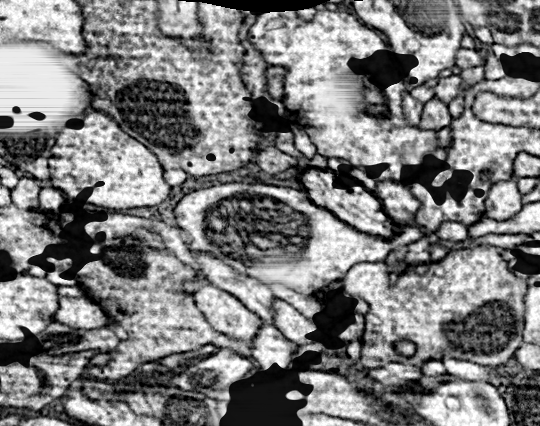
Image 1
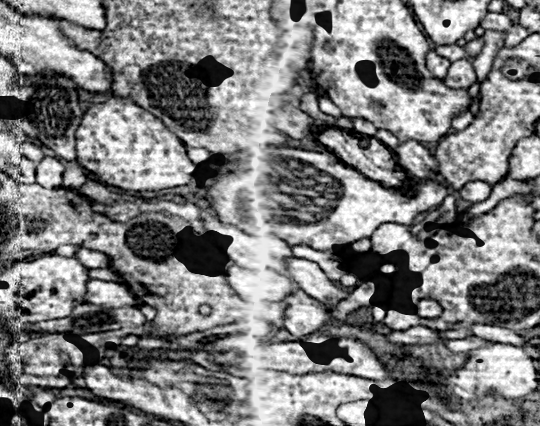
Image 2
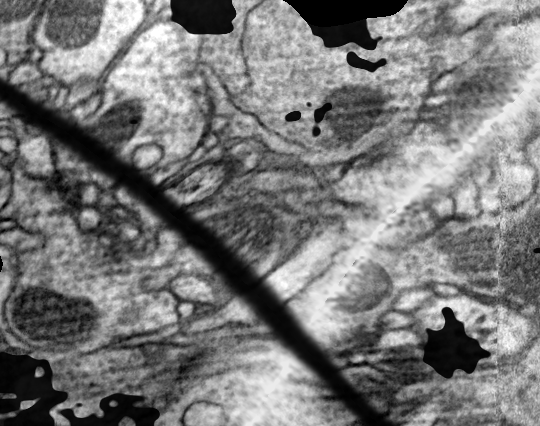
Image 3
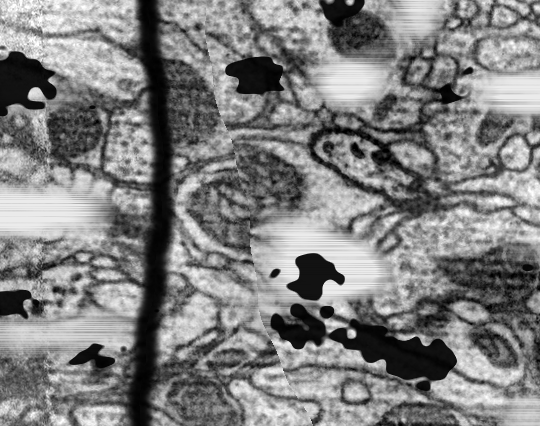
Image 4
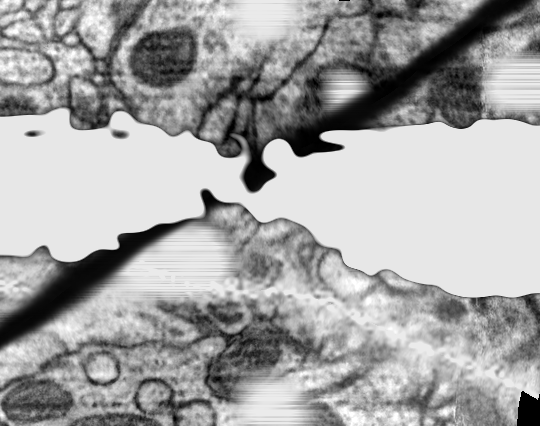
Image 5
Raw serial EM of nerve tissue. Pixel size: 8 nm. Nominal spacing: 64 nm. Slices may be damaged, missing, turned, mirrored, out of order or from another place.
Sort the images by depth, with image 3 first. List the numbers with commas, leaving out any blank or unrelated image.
3, 2, 1, 4, 5

